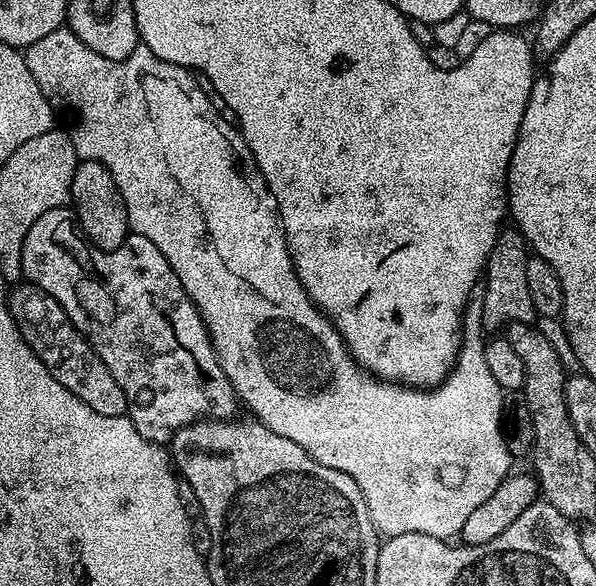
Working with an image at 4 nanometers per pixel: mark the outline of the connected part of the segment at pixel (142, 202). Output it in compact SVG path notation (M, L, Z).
M63 26L52 30L52 34L46 35L45 38L40 38L40 42L32 42L30 48L25 49L24 52L26 61L28 62L28 70L32 70L32 78L36 78L36 82L40 86L40 90L45 94L46 99L54 105L55 109L64 111L70 115L70 124L68 133L71 138L72 146L75 147L75 154L78 156L79 161L84 160L99 160L106 169L112 174L112 178L116 182L116 186L120 190L120 194L124 198L124 206L126 207L126 222L129 231L136 236L143 236L148 238L148 242L152 242L152 246L156 246L156 250L160 250L160 254L164 254L164 258L168 258L168 266L172 266L172 270L180 278L180 282L184 286L184 290L190 295L190 300L198 307L198 313L202 315L202 321L206 324L206 331L208 333L208 339L211 344L214 345L214 354L217 359L218 365L224 370L227 380L232 382L234 392L238 396L239 401L243 405L246 404L251 408L253 419L259 420L262 425L268 430L272 430L276 434L280 434L280 438L292 438L292 442L296 442L296 446L300 446L306 453L312 457L316 462L320 462L324 466L332 466L332 470L340 470L344 474L348 474L348 478L352 478L352 482L356 482L356 486L360 486L362 491L362 497L364 502L368 506L368 514L373 516L375 525L380 526L381 531L386 534L393 534L396 532L411 532L412 534L428 534L432 538L437 540L449 541L451 538L457 537L461 533L464 522L472 514L472 510L476 510L476 506L480 506L485 502L489 495L496 490L496 486L504 480L506 476L511 475L512 457L506 440L502 437L502 406L504 403L504 393L502 387L496 382L496 378L492 378L492 374L488 371L488 358L484 358L484 350L486 349L486 340L482 332L484 333L484 325L482 323L482 311L484 310L484 294L486 293L485 283L479 282L474 285L474 289L470 292L470 299L466 301L466 311L462 313L462 330L460 333L461 344L458 349L458 356L454 360L454 366L450 369L449 374L445 376L439 384L435 384L432 388L411 388L404 384L397 382L387 382L385 380L379 380L377 376L369 375L366 369L361 368L357 362L354 361L354 357L351 356L350 351L346 348L346 343L342 341L342 336L334 329L333 324L330 323L329 319L315 306L310 300L310 295L304 290L304 286L298 281L297 274L294 273L294 263L290 257L290 251L286 245L286 235L282 229L282 221L278 218L278 210L274 207L274 199L272 194L266 187L260 187L260 177L254 167L254 159L250 157L250 151L248 146L242 141L242 133L238 131L237 127L229 119L225 120L220 113L214 109L215 101L208 95L207 89L197 84L195 77L192 75L189 68L181 68L176 66L172 62L164 62L160 58L156 58L156 54L152 54L152 50L139 46L136 50L132 50L132 54L128 58L123 60L109 60L104 58L100 54L96 54L96 50L92 50L88 46L84 46L84 42L80 42L80 38L76 38L76 34L68 26Z

